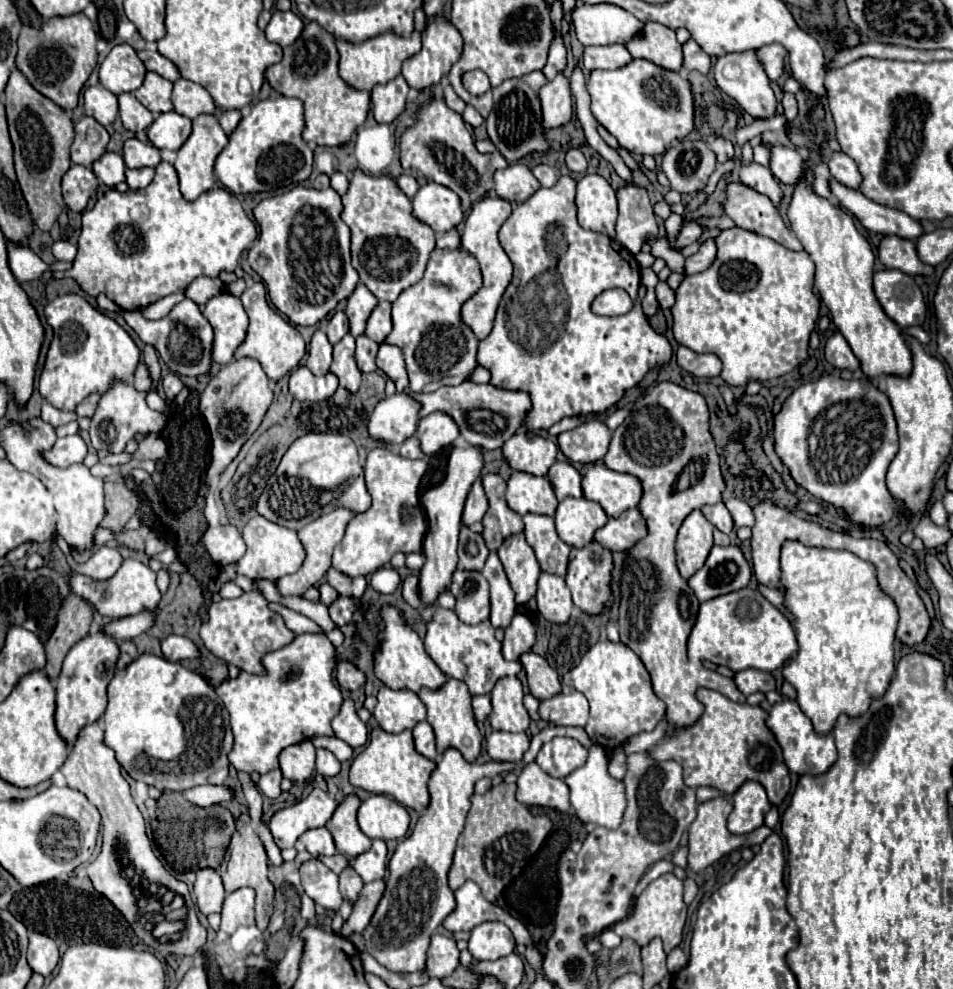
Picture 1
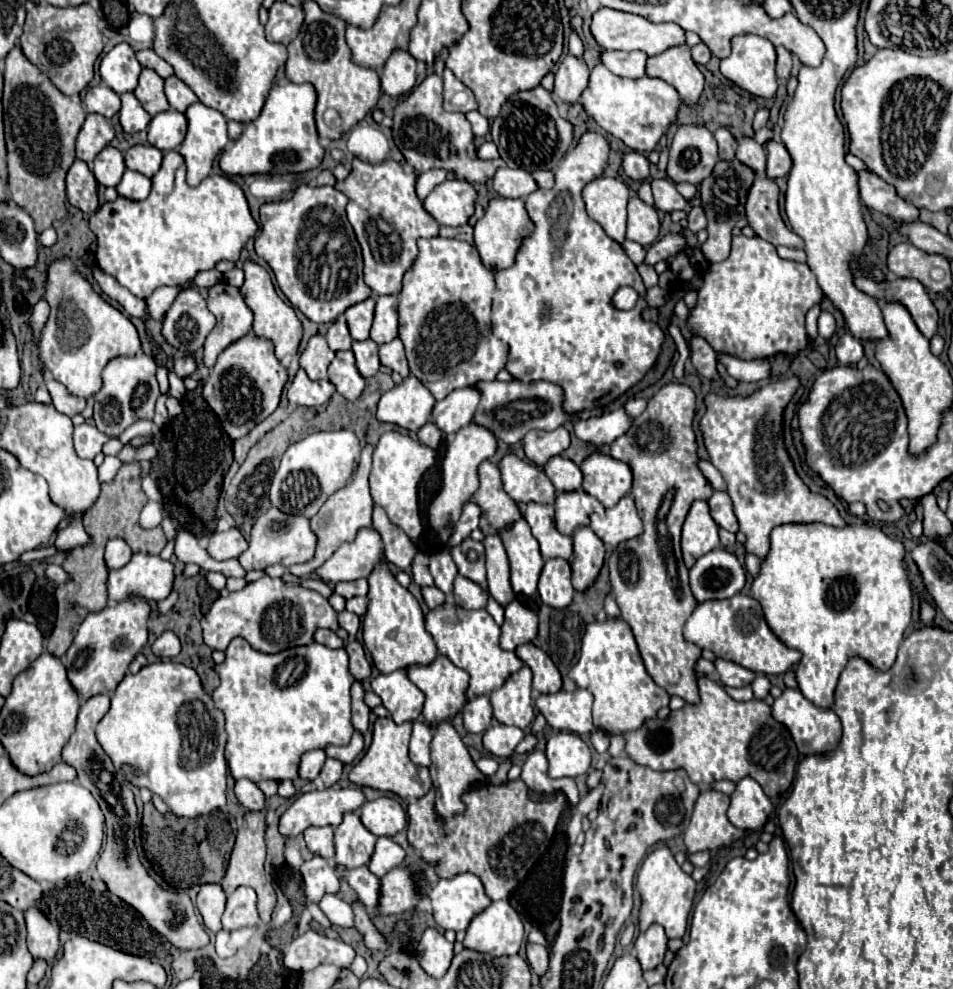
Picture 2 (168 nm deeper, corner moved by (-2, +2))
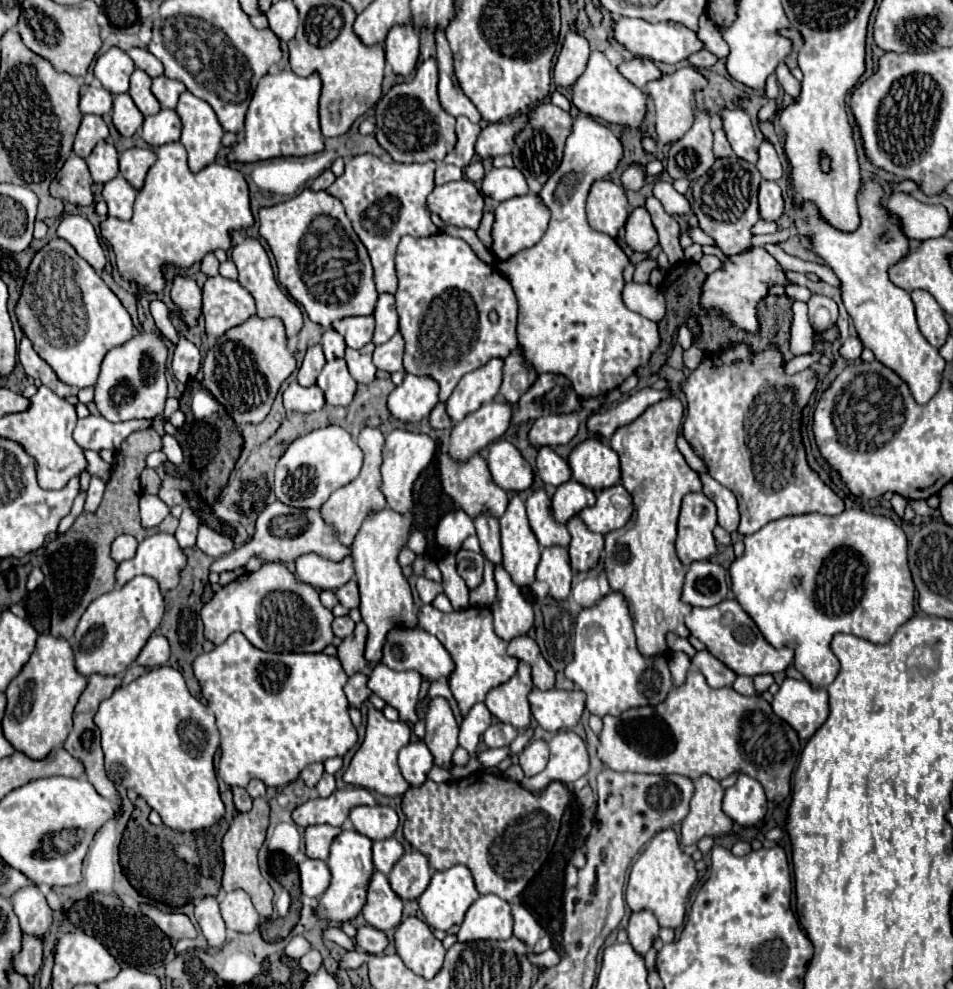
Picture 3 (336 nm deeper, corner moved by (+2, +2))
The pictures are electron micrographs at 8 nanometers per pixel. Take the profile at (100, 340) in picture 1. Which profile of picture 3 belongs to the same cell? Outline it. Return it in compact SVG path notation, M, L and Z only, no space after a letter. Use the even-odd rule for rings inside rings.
M58 236L34 254L16 302L16 318L38 356L46 360L58 378L72 388L94 386L106 352L128 342L134 330L132 318L118 296L106 286L100 274L96 274L96 270ZM64 258L68 260L64 262ZM70 270L76 272L74 278L80 282L80 300L74 300L74 290L66 288L66 272Z

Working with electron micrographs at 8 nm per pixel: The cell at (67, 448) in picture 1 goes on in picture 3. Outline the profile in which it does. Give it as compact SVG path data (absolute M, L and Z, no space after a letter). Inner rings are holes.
M90 414L88 418L78 420L78 426L74 430L74 440L80 448L90 450L118 450L122 440L130 436L136 430L146 430L150 426L148 420L140 422L110 422L100 414Z

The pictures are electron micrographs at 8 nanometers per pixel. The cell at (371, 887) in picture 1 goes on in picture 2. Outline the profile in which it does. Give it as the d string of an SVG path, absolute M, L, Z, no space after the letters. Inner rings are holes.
M394 868L386 876L380 878L380 898L378 898L378 914L402 914L412 910L422 900L414 890L412 868Z

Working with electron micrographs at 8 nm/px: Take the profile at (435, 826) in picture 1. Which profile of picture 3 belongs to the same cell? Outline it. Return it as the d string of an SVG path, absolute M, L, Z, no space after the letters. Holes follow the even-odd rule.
M432 698L426 706L426 746L438 766L452 766L452 752L458 746L458 722L446 698Z

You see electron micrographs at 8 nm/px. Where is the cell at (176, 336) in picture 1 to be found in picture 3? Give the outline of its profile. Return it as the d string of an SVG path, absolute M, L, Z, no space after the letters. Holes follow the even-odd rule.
M176 276L172 280L172 300L180 310L182 320L186 324L196 324L202 306L202 290L192 278Z

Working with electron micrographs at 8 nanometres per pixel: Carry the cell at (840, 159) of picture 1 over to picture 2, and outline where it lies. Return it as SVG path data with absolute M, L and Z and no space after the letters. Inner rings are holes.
M868 170L858 172L858 190L860 198L866 206L902 222L914 222L918 220L916 206L904 202L892 186L888 186L884 180L876 178L876 174Z

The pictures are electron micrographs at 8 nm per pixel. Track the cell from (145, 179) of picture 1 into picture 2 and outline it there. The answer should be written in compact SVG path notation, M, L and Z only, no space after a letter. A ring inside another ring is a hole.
M126 170L122 176L122 182L116 186L120 196L126 196L130 200L144 200L152 190L152 180L140 172Z

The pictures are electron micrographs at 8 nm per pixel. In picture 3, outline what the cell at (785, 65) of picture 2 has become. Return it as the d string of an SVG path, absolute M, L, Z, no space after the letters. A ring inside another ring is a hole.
M780 62L780 66L776 68L776 74L778 74L778 82L784 88L784 92L788 92L792 98L798 98L800 96L800 82L790 74L790 70L784 62Z

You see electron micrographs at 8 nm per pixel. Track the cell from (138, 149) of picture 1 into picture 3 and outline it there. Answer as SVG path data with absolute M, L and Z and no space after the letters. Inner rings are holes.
M130 148L124 154L120 154L120 174L128 180L128 184L134 190L140 190L144 186L146 172L154 162L156 162L156 154L152 150Z

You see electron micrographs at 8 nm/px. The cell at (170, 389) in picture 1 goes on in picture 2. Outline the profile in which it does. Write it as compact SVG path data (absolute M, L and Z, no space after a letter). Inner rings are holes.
M184 356L184 358L180 358L180 360L174 362L174 372L176 372L178 378L190 376L194 370L196 370L196 364L194 364L192 356Z

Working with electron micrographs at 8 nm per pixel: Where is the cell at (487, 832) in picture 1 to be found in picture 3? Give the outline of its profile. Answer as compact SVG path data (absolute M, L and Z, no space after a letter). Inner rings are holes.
M482 770L456 782L436 784L428 780L424 786L412 788L404 794L404 838L412 844L412 848L428 854L434 870L448 870L454 864L464 864L470 868L480 894L498 894L502 900L510 902L522 894L528 882L548 860L568 802L570 790L560 782L552 782L546 788L546 794L532 794L518 782L508 780L504 774L488 774Z

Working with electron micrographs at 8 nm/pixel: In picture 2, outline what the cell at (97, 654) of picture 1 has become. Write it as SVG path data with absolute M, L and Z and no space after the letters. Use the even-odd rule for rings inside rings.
M130 596L114 606L108 606L96 614L86 616L78 634L74 636L72 646L62 658L68 672L68 680L82 702L96 694L114 694L114 690L118 688L120 680L128 670L128 664L134 660L134 656L142 650L142 646L148 640L148 614L148 602L144 598Z

